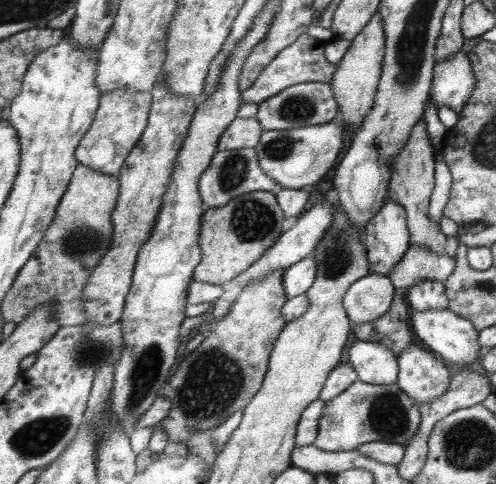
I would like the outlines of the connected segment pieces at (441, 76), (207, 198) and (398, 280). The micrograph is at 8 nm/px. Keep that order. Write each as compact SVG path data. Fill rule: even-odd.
M463 48L451 58L433 66L432 96L436 105L449 106L459 113L475 89L475 76Z
M255 148L217 151L211 166L205 170L199 180L200 198L206 209L222 208L228 204L231 198L260 190L276 195L283 188L280 183L274 183L272 178L268 178L262 170L259 165L259 155Z
M408 246L402 261L389 272L388 278L396 290L406 290L425 280L444 282L456 266L456 256L436 255L428 247Z

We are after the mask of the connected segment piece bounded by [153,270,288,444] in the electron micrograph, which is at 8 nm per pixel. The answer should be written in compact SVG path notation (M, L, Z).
M277 270L247 284L232 303L230 314L205 335L201 346L187 354L162 394L172 404L171 413L153 427L155 432L166 429L171 442L186 444L197 430L215 428L230 414L243 410L259 392L271 350L286 324L281 308L288 298L282 277L283 270Z

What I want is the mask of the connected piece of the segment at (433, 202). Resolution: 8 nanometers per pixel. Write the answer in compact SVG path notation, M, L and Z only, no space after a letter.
M441 152L435 157L435 186L429 199L430 218L436 223L444 216L444 208L449 200L452 188L452 176L444 162Z

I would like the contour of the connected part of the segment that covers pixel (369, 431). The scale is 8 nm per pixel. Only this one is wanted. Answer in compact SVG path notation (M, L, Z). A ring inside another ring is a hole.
M356 379L344 392L325 401L313 445L326 452L351 451L364 443L384 440L406 446L417 433L419 407L397 383L372 385Z

